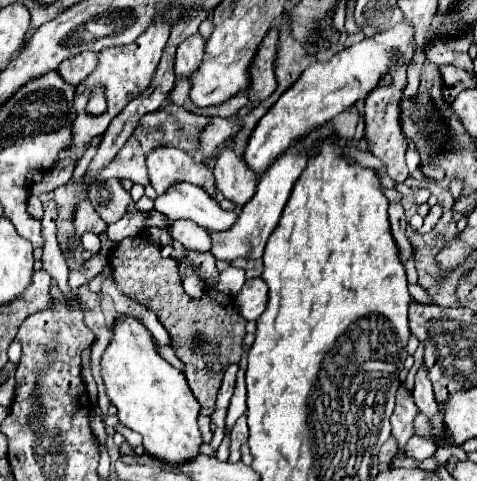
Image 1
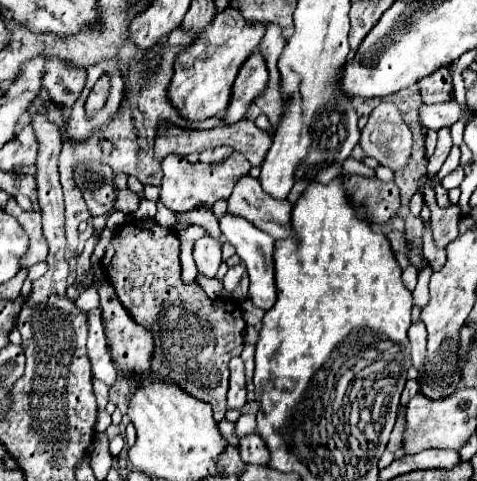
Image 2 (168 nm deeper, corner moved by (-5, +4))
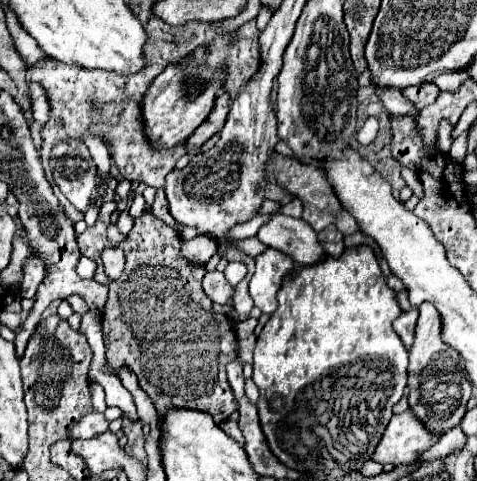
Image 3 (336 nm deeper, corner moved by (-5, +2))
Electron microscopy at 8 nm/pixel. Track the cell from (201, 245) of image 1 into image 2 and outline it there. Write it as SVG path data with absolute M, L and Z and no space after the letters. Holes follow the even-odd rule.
M202 236L196 240L194 244L194 260L198 266L198 272L206 274L206 276L216 276L216 270L222 262L222 250L220 244L210 238L210 236Z

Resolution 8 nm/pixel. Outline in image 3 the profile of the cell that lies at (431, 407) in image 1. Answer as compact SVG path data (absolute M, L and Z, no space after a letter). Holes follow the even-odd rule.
M414 308L414 310L406 310L406 312L402 312L402 314L392 322L396 334L402 338L402 342L404 342L406 348L410 348L412 342L414 342L416 320L418 320L418 310Z

